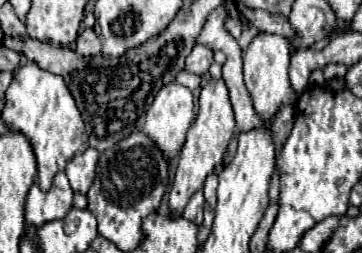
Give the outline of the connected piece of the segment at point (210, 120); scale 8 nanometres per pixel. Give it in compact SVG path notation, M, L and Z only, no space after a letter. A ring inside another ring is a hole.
M222 79L208 81L208 85L201 89L198 105L196 121L188 129L186 143L180 151L180 163L178 163L178 169L176 169L176 177L174 177L174 183L170 185L170 191L168 191L168 209L170 209L172 217L180 217L188 199L196 191L202 189L202 183L204 183L206 175L216 167L216 163L220 163L220 159L226 153L228 141L230 141L232 133L236 131L229 92L226 91Z

